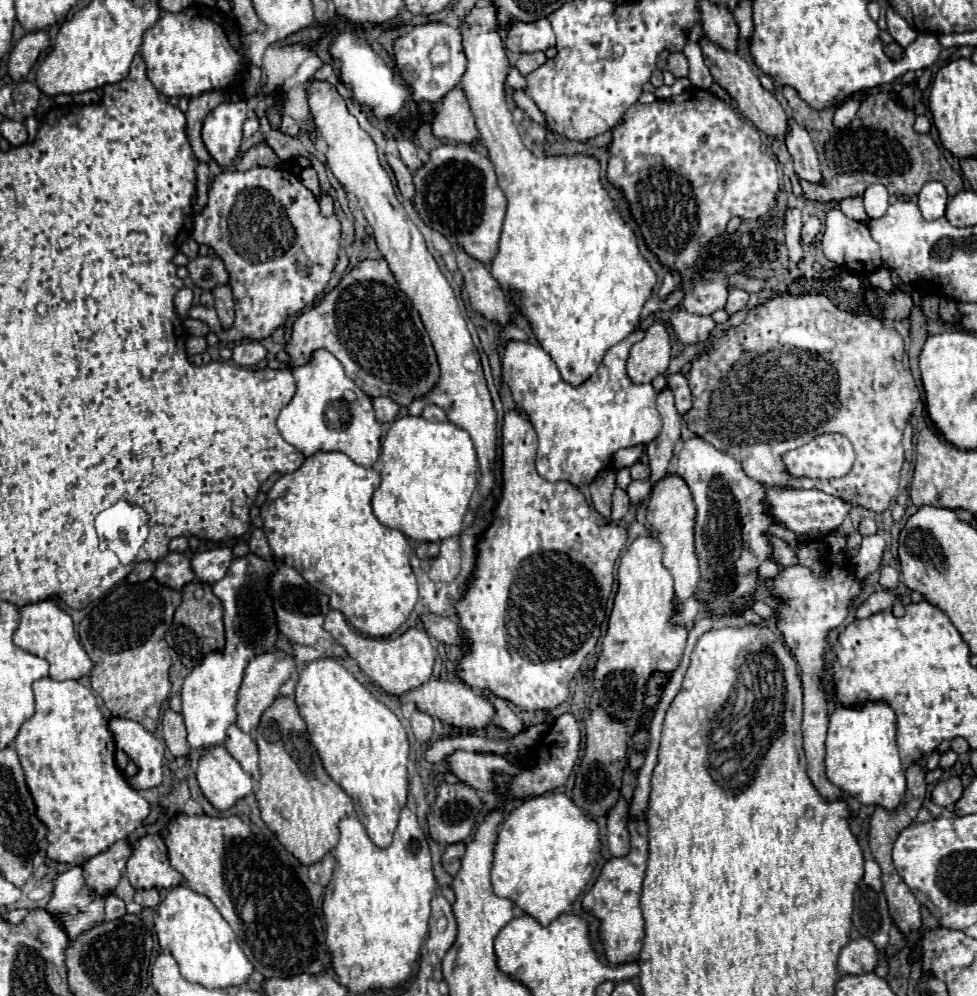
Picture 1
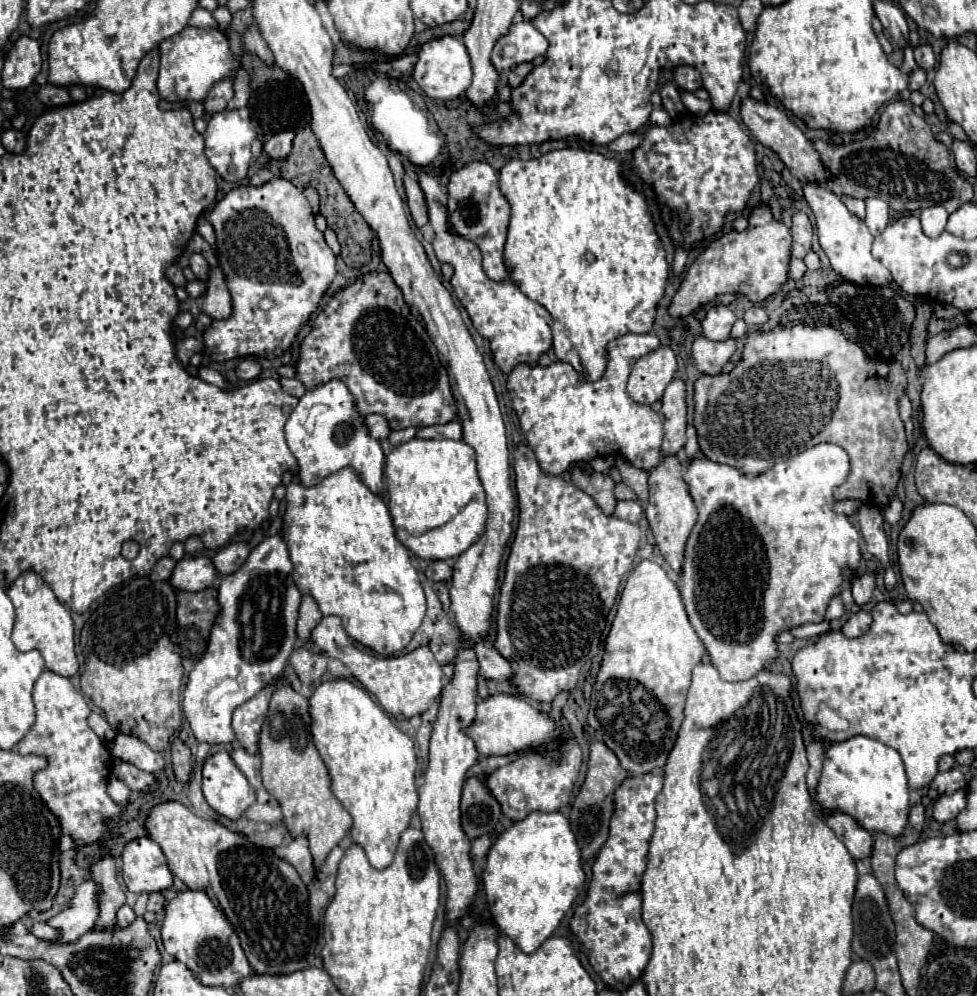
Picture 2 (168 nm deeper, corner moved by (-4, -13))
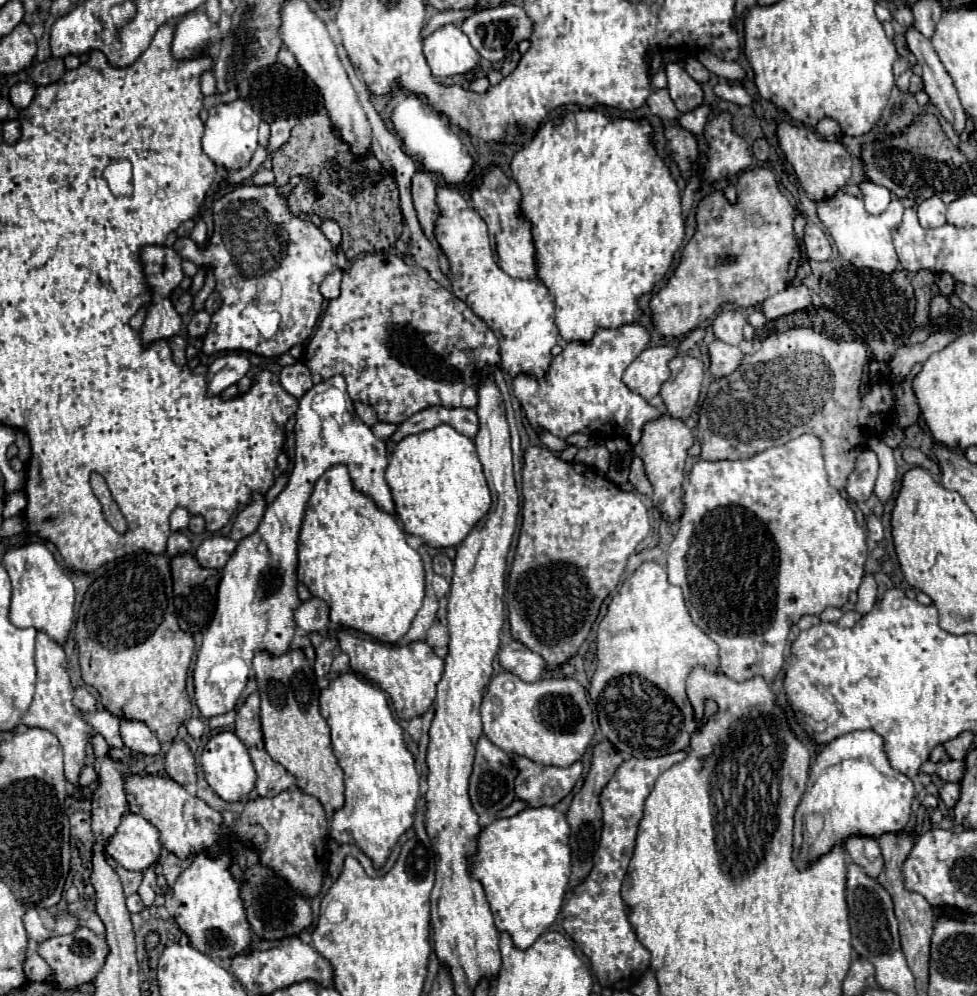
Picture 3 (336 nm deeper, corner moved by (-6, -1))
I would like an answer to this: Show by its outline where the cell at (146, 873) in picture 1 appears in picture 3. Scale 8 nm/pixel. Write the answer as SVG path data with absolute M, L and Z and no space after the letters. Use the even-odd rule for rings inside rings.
M127 813L117 827L117 833L109 839L107 853L117 865L143 873L151 865L159 863L161 837L159 831L143 817Z

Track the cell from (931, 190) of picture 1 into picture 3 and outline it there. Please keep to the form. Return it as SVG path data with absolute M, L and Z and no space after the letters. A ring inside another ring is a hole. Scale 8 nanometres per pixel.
M929 197L921 201L917 207L917 213L919 213L919 223L923 227L941 227L947 223L945 221L947 205L939 197Z

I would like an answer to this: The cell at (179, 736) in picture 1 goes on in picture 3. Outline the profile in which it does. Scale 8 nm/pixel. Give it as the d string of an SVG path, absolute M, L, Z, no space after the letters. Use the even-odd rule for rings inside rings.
M179 739L171 745L171 749L167 751L167 757L165 757L165 771L179 785L195 783L195 779L197 779L195 759L193 759L193 753L185 741Z

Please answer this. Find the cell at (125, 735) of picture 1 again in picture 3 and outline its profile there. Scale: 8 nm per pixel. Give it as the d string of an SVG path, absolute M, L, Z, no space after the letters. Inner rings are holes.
M121 721L121 737L125 747L137 755L157 755L161 751L157 737L141 721Z

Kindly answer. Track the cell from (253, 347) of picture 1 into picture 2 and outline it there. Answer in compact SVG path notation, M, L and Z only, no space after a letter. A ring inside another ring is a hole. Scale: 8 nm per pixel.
M247 357L235 367L235 373L241 381L251 381L251 379L257 379L259 373L261 373L261 365L257 363L254 357Z

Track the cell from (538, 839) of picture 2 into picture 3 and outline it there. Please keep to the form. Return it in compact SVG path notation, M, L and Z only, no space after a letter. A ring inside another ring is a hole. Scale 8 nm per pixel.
M525 807L521 813L517 813L515 817L509 817L509 819L497 819L493 821L491 825L487 825L481 835L479 835L479 847L477 847L477 855L475 855L475 861L473 861L473 877L481 881L485 893L487 893L487 901L491 905L491 913L493 913L493 919L495 919L495 925L499 931L507 931L511 937L513 937L513 943L517 949L527 949L535 943L535 939L557 919L559 911L561 911L561 905L563 905L563 899L565 899L565 891L567 891L567 885L569 885L569 879L571 879L571 849L569 849L569 823L565 819L565 815L561 811L557 811L555 807Z

